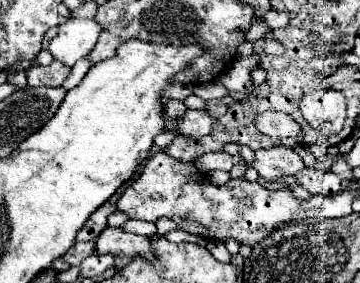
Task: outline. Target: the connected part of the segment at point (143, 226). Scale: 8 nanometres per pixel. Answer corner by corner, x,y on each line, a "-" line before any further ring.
130,219
130,221
126,221
120,229
128,231
128,233
136,233
136,235
146,235
146,237
150,237
150,235
156,233
156,225
154,225
154,223
138,221
138,219

